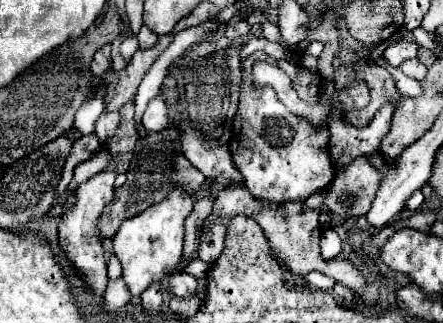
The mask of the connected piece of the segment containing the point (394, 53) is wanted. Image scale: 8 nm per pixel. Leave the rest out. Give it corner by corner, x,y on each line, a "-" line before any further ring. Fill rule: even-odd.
397,42
393,46
389,46
383,54
383,60
389,64
389,66
401,66
403,60
407,58
415,58
417,56
417,44
415,42

